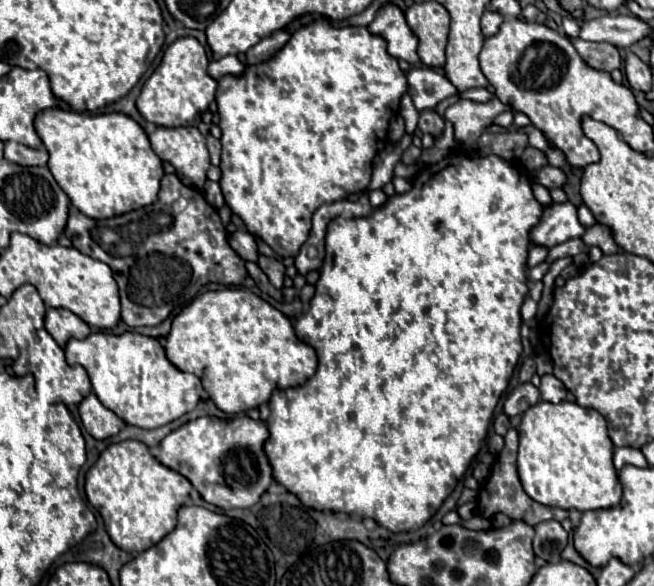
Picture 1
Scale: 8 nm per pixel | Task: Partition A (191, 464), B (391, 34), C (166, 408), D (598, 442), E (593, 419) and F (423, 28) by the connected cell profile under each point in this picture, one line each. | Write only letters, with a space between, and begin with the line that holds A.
A
B
C
D E
F

